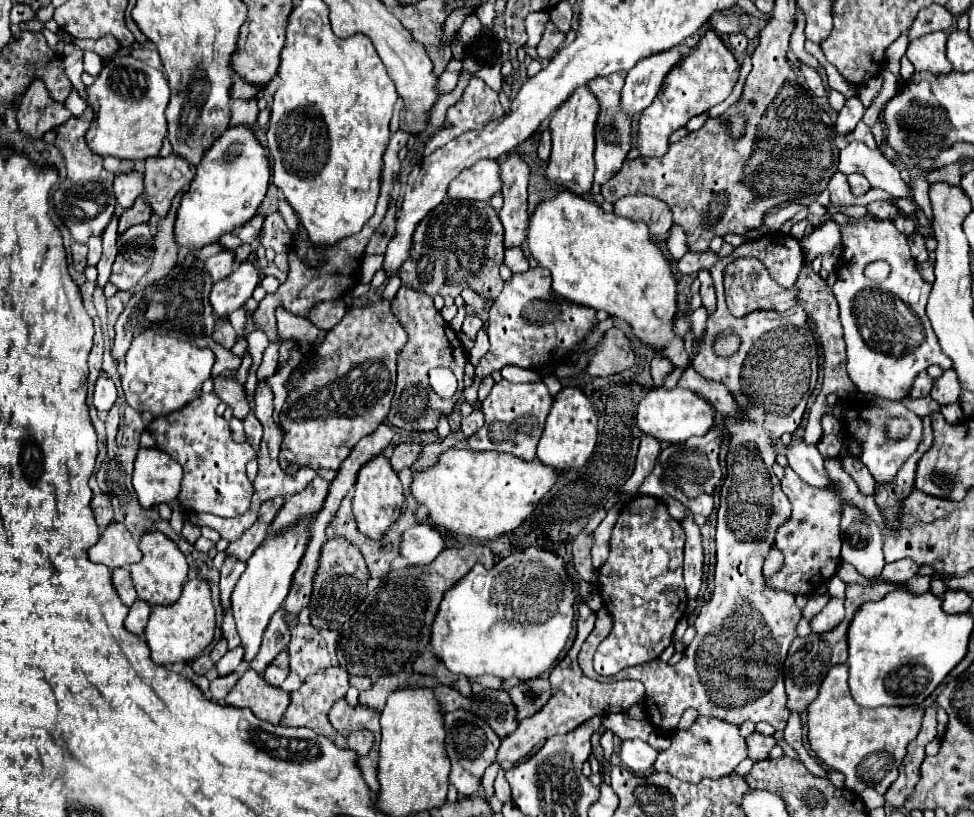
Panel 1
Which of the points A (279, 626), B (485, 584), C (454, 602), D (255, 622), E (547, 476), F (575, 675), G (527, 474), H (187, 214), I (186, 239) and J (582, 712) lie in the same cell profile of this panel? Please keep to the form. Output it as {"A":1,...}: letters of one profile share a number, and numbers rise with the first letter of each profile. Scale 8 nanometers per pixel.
{"A":1,"B":2,"C":2,"D":3,"E":4,"F":5,"G":4,"H":6,"I":6,"J":5}

